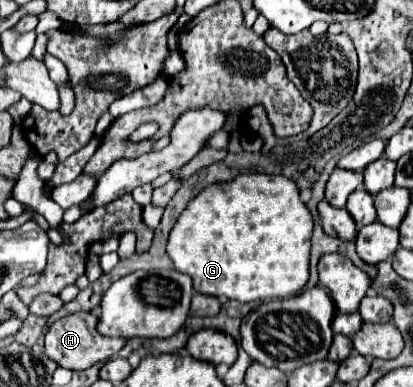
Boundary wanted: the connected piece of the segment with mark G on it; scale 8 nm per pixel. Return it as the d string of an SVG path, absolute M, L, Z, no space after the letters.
M242 174L232 182L212 184L202 190L174 224L166 250L174 268L192 278L196 292L238 302L264 302L270 298L290 298L304 288L310 276L312 230L312 214L300 200L294 180L270 174Z

